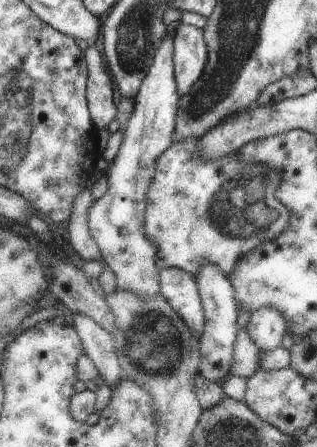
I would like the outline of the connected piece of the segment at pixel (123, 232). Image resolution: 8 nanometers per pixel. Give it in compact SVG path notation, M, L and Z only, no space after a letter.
M166 34L147 75L141 80L139 91L134 99L134 108L126 125L123 126L123 141L112 164L105 167L108 175L107 191L96 199L85 216L93 239L100 249L105 267L109 268L116 279L116 289L130 292L136 296L154 296L160 293L160 269L156 264L156 249L144 234L146 195L156 172L156 159L172 144L176 124L176 111L180 95L174 78L174 37Z

